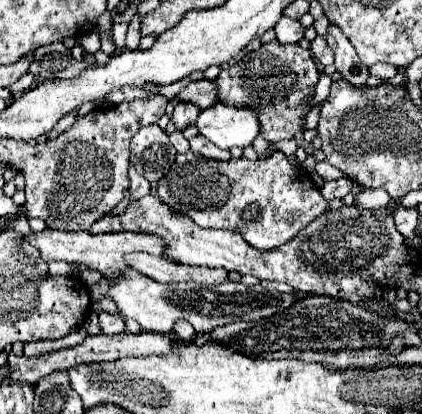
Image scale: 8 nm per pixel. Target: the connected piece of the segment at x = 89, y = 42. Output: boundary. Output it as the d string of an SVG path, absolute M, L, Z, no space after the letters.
M90 31L90 33L82 35L80 45L82 45L90 55L94 55L94 53L100 49L100 33L98 33L98 31Z

